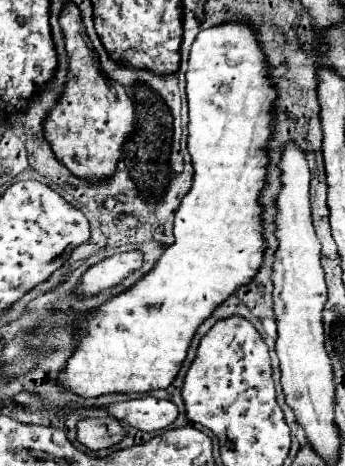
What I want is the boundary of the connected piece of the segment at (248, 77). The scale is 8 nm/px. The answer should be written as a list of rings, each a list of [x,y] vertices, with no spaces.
[[[225,22],[225,24],[219,24],[219,26],[213,26],[213,28],[207,28],[207,30],[199,32],[199,36],[195,38],[195,42],[193,42],[193,46],[189,50],[189,68],[187,68],[187,74],[185,74],[185,78],[187,78],[187,100],[189,100],[187,150],[191,154],[195,174],[193,174],[193,186],[185,194],[185,198],[181,200],[179,210],[175,214],[175,242],[163,252],[163,256],[157,260],[155,268],[149,274],[145,274],[129,290],[125,290],[125,292],[113,296],[111,300],[107,300],[101,308],[97,308],[93,314],[89,314],[89,318],[85,322],[79,324],[81,326],[81,340],[77,342],[75,354],[69,358],[67,368],[57,378],[65,388],[73,390],[75,394],[87,396],[87,398],[95,398],[95,396],[111,394],[111,392],[149,392],[149,390],[157,390],[157,388],[167,388],[173,382],[173,378],[177,376],[177,372],[181,368],[181,362],[187,356],[187,348],[189,348],[189,342],[191,342],[197,326],[205,318],[209,318],[211,312],[227,296],[231,296],[239,286],[247,284],[257,274],[257,270],[261,266],[263,250],[265,250],[265,242],[263,242],[263,236],[261,236],[261,222],[259,222],[259,214],[261,214],[259,192],[263,188],[263,178],[265,178],[265,168],[267,168],[265,150],[267,150],[267,140],[269,140],[269,134],[271,134],[271,120],[273,120],[273,116],[269,112],[271,112],[271,104],[273,104],[273,100],[277,96],[273,86],[267,80],[265,68],[267,68],[265,56],[259,50],[259,44],[257,44],[257,38],[253,36],[253,30],[249,30],[249,26],[245,22]]]

